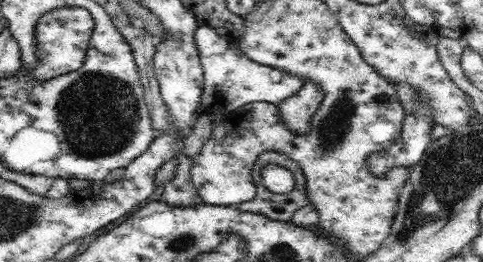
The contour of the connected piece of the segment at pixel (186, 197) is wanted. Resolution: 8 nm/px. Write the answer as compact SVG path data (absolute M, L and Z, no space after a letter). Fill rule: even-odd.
M178 152L171 161L176 162L175 175L164 187L162 200L172 204L172 207L190 206L197 193L191 177L193 159L185 155L184 152Z

